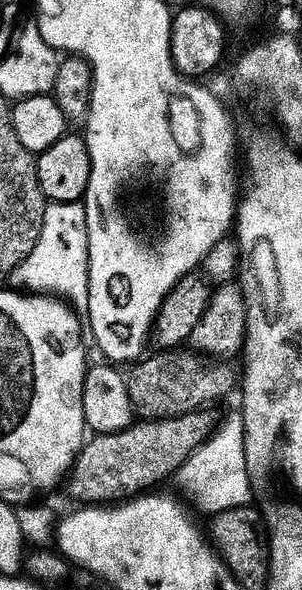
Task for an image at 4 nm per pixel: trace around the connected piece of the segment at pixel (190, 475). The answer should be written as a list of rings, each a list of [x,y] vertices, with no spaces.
[[[234,414],[231,420],[224,419],[216,431],[196,449],[176,473],[178,484],[198,504],[207,504],[213,510],[241,509],[255,499],[246,465],[246,431],[241,415]]]

